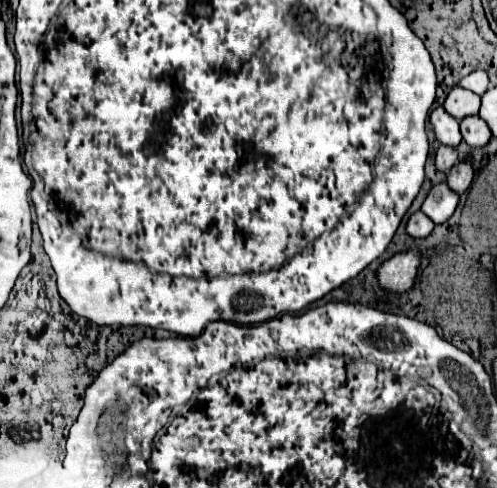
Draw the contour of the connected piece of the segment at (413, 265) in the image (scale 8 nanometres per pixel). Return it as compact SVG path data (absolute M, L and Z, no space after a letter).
M404 251L394 255L378 269L378 281L382 289L398 293L412 289L418 265L420 265L420 251Z

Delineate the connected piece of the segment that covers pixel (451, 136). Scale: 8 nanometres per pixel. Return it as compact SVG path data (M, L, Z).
M438 107L430 115L430 123L432 123L434 135L436 135L436 139L438 139L440 145L458 147L458 143L462 141L460 127L458 127L458 119L450 117L442 107Z

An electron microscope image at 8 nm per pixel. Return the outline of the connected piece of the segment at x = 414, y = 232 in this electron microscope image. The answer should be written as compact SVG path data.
M422 211L412 213L412 217L408 219L408 225L406 225L406 233L414 239L428 237L432 233L432 229L434 229L434 223Z

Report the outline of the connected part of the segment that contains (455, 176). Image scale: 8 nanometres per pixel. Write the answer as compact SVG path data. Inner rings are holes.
M462 161L462 163L456 163L456 165L450 169L448 179L446 179L446 185L448 185L454 193L462 195L462 193L470 187L472 177L474 177L472 165L470 165L468 161Z

